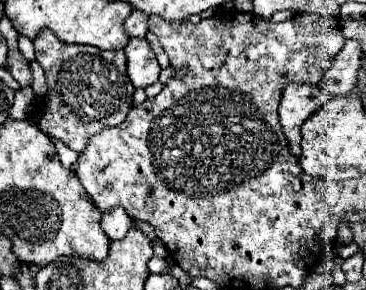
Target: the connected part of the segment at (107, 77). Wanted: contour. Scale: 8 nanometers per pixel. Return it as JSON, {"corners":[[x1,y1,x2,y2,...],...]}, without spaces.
{"corners":[[40,32,34,40,36,60,44,66,48,80,48,94,44,98,44,110,36,114,36,126,52,136,64,140,64,144,76,152,82,152,88,138,98,130,118,126,126,120,132,108,134,86,126,74,124,50,100,50,94,46,62,44,54,32]]}

